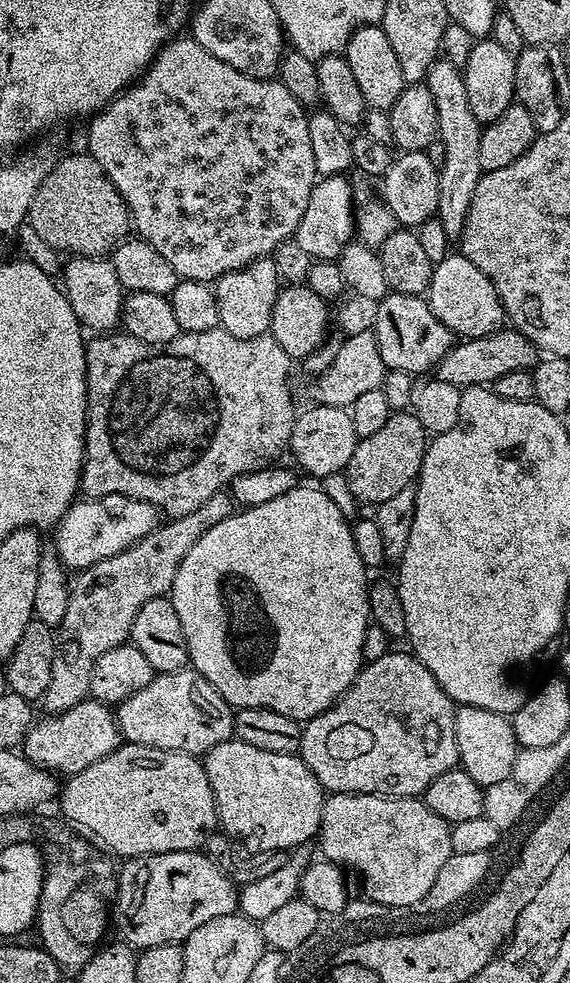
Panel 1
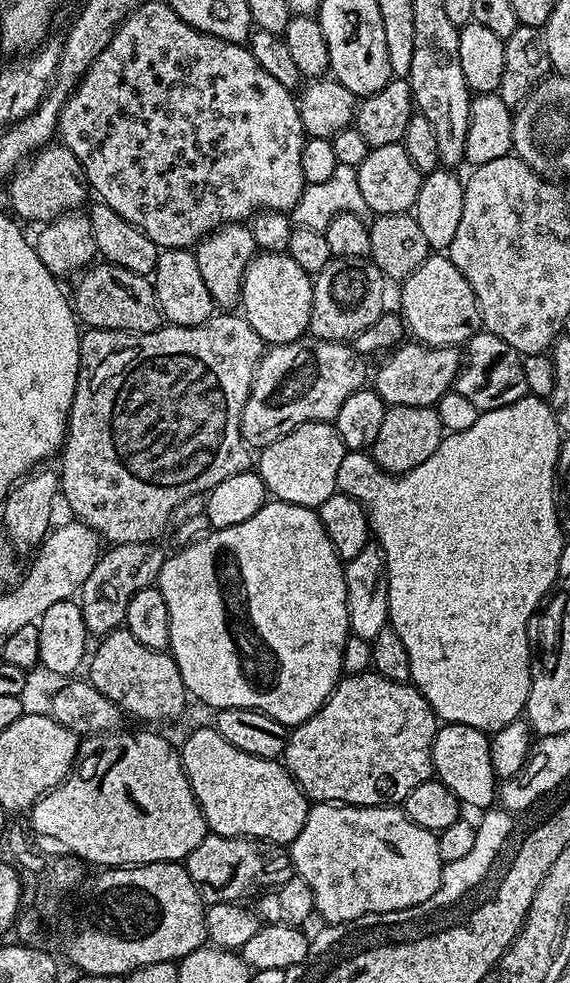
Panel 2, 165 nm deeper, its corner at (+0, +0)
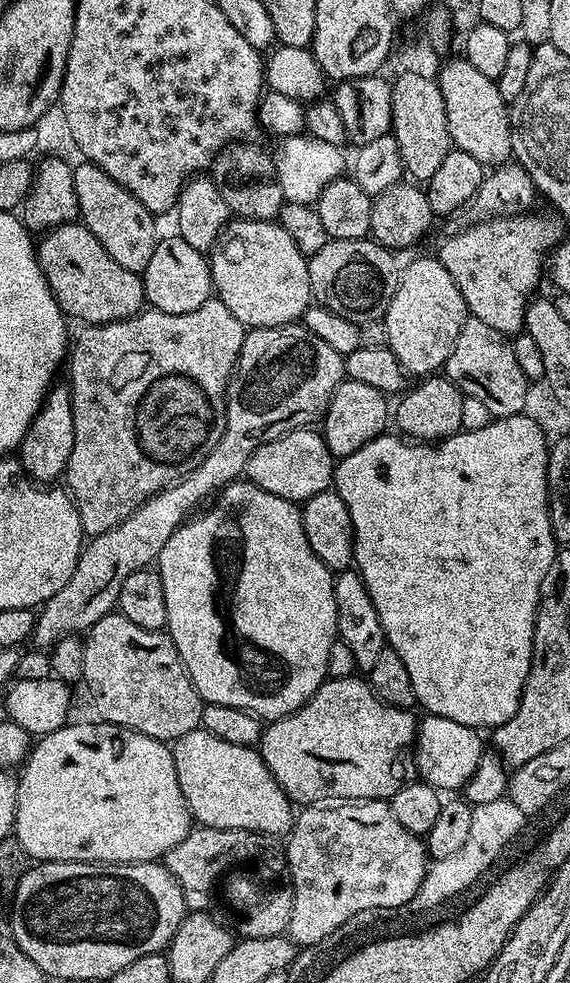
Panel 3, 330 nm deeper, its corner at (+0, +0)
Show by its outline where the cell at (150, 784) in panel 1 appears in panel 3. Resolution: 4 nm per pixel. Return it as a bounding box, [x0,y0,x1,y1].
[14,722,194,864]

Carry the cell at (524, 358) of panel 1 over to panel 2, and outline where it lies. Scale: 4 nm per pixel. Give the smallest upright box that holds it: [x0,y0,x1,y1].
[374,342,462,407]

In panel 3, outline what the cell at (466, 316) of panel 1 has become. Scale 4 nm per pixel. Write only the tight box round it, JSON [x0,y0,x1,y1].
[382,256,470,378]

